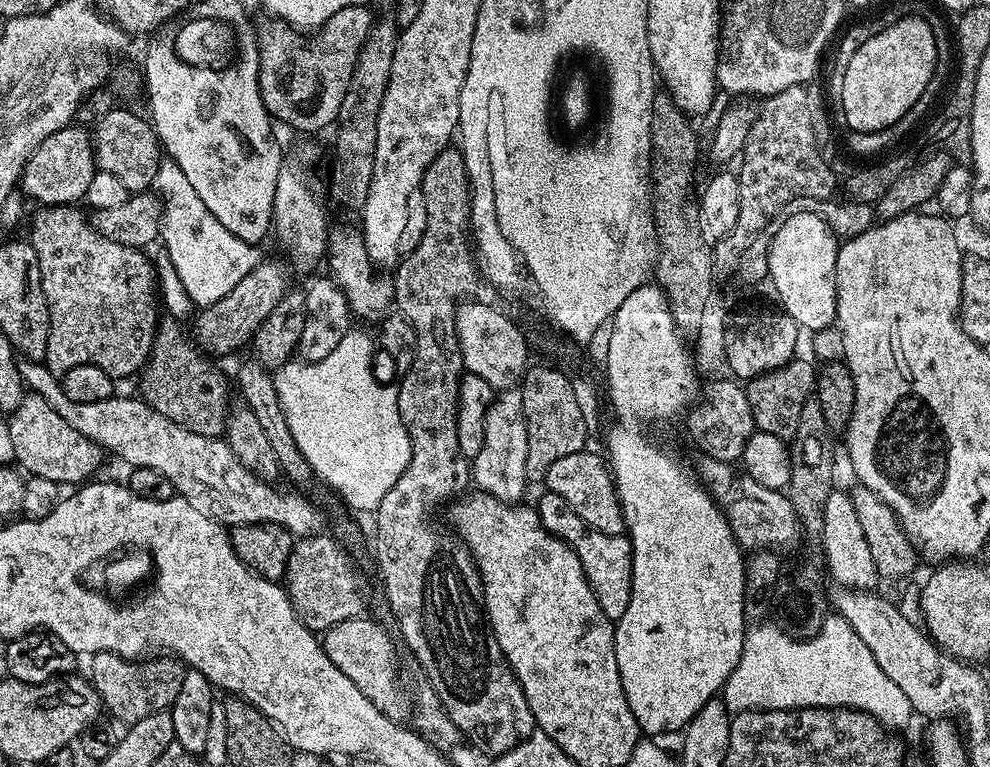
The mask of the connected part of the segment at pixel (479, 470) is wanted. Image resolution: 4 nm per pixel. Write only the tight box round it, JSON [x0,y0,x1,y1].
[470,388,529,503]

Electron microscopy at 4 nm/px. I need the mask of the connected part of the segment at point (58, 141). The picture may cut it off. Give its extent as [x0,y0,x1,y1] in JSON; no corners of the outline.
[19,122,98,206]

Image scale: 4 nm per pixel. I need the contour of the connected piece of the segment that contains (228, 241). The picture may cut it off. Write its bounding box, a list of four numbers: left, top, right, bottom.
[154,159,261,306]

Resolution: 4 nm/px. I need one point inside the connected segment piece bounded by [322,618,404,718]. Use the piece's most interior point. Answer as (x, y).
(360, 648)

